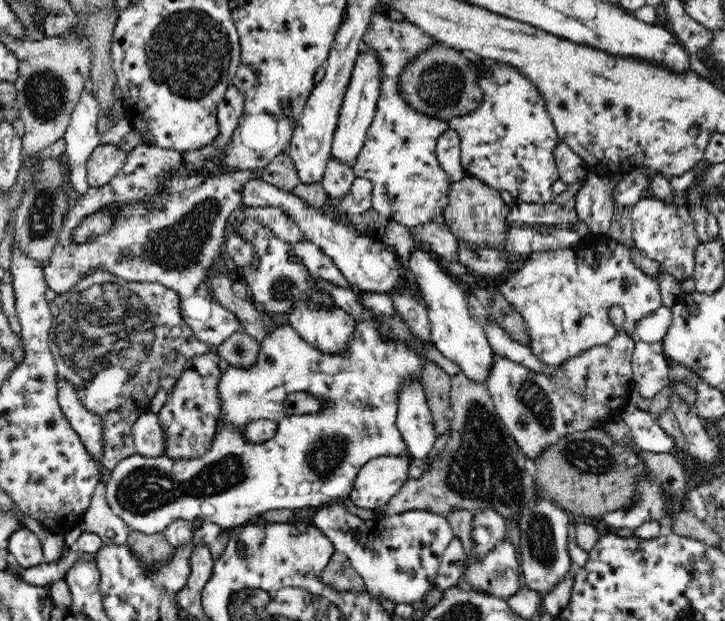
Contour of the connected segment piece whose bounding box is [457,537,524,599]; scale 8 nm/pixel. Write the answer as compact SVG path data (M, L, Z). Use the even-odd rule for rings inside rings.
M507 537L486 556L466 567L457 586L508 599L524 587L518 552Z

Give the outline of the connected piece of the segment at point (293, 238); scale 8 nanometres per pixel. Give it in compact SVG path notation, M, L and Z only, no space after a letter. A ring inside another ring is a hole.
M243 206L240 216L241 218L254 219L258 224L268 227L278 238L288 243L293 244L304 239L297 223L291 220L281 209Z

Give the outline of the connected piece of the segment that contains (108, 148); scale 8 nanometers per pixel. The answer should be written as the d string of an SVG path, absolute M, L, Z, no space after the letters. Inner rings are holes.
M100 144L89 156L87 177L90 187L104 186L126 164L129 152L120 149L117 144Z

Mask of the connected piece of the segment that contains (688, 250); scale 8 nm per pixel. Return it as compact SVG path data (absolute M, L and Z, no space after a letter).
M644 198L639 200L631 208L631 217L633 220L633 235L634 246L639 248L643 254L646 254L648 258L656 260L672 277L682 281L686 278L693 278L694 276L694 254L696 254L696 248L701 243L696 235L696 229L694 229L694 219L690 217L688 213L688 206L680 202L678 205L674 203L665 203L660 199Z

